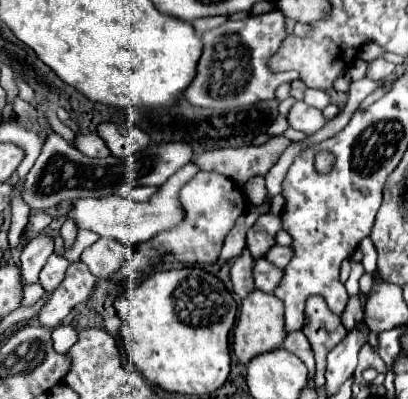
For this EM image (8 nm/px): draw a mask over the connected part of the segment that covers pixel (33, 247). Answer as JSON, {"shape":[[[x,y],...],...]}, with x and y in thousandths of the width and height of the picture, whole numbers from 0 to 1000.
{"shape":[[[110,579],[76,594],[76,604],[61,614],[51,634],[51,684],[56,709],[86,709],[96,694],[96,679],[105,674],[110,654],[120,649],[120,634],[130,634],[130,594]]]}

